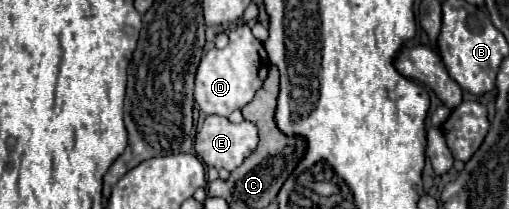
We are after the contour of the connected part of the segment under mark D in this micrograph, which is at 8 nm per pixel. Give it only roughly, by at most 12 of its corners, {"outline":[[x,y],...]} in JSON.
{"outline":[[244,24],[196,70],[206,114],[244,108],[268,74],[268,56]]}

